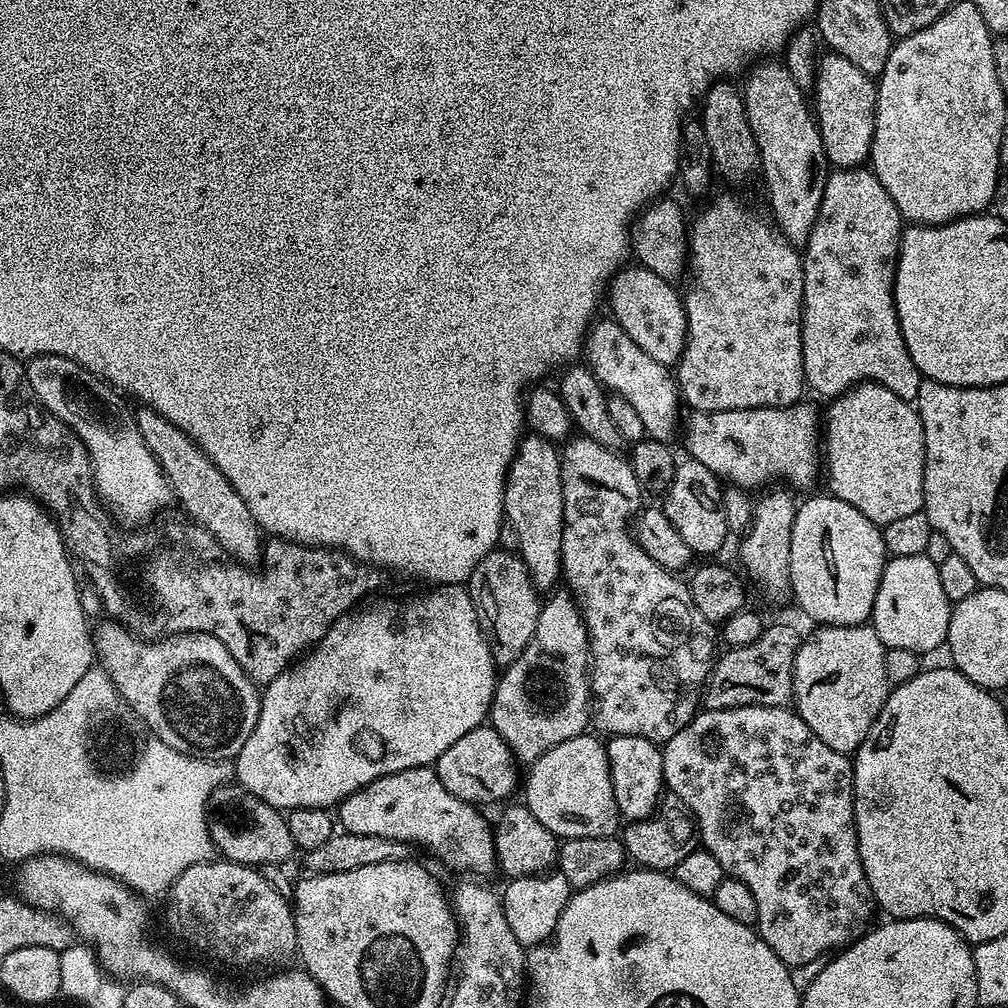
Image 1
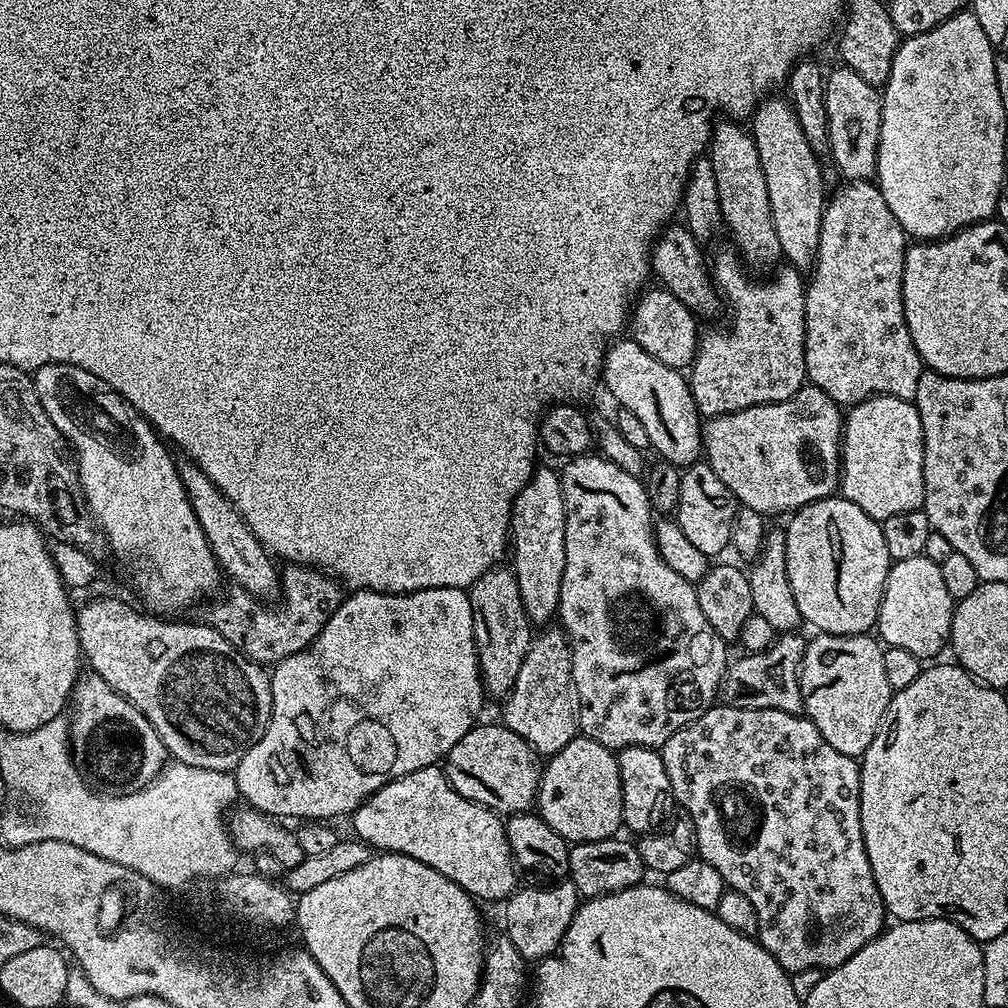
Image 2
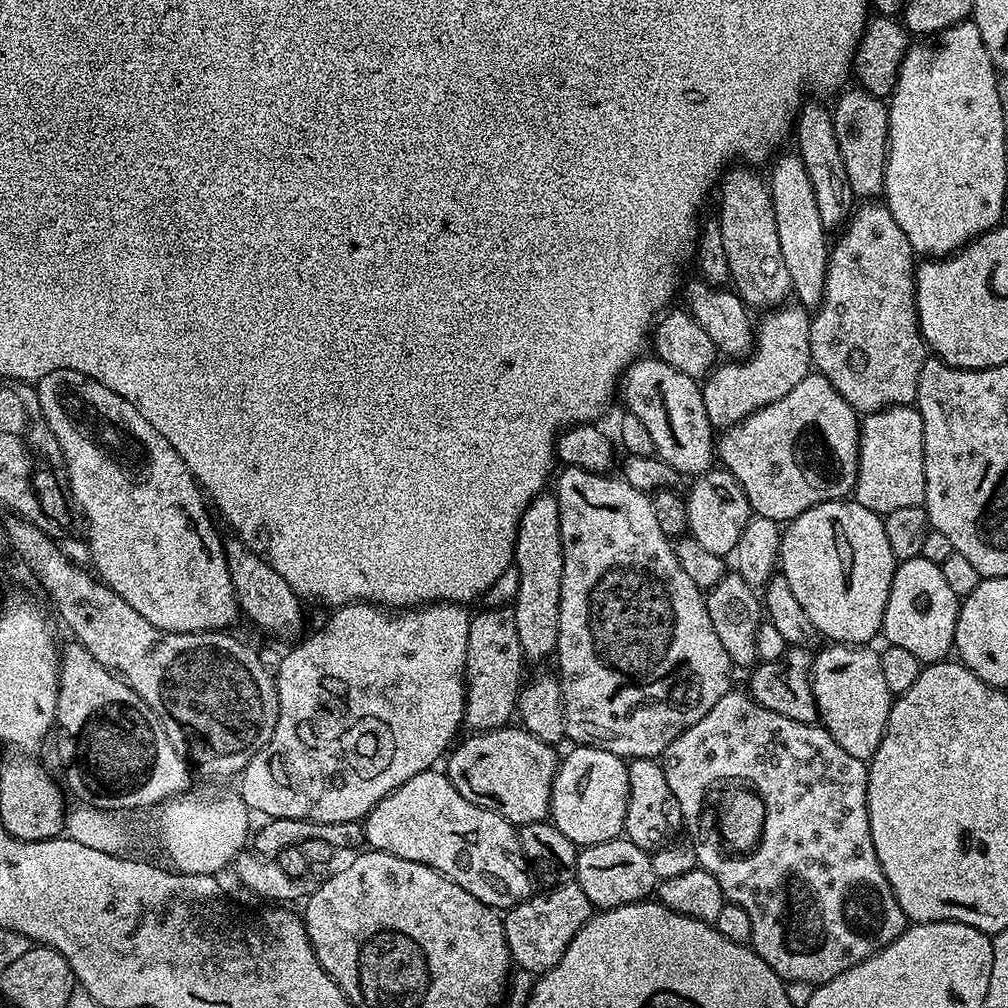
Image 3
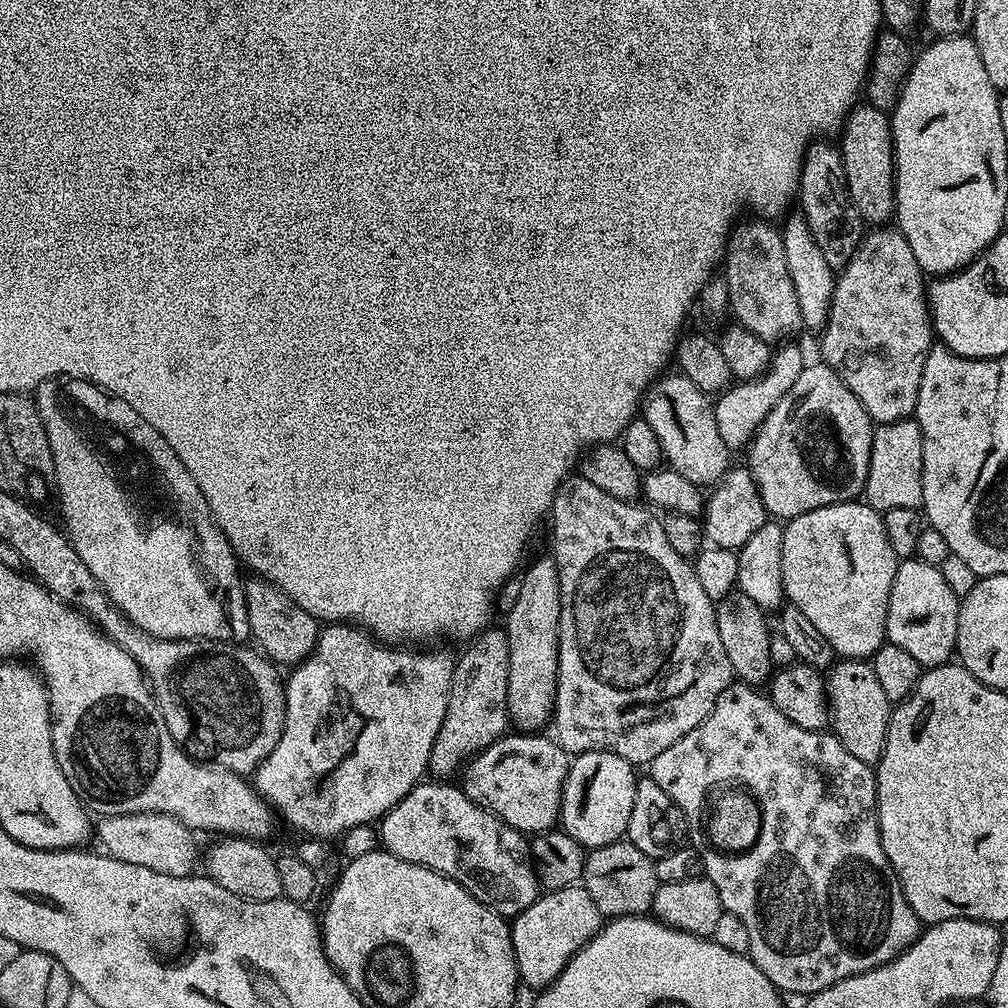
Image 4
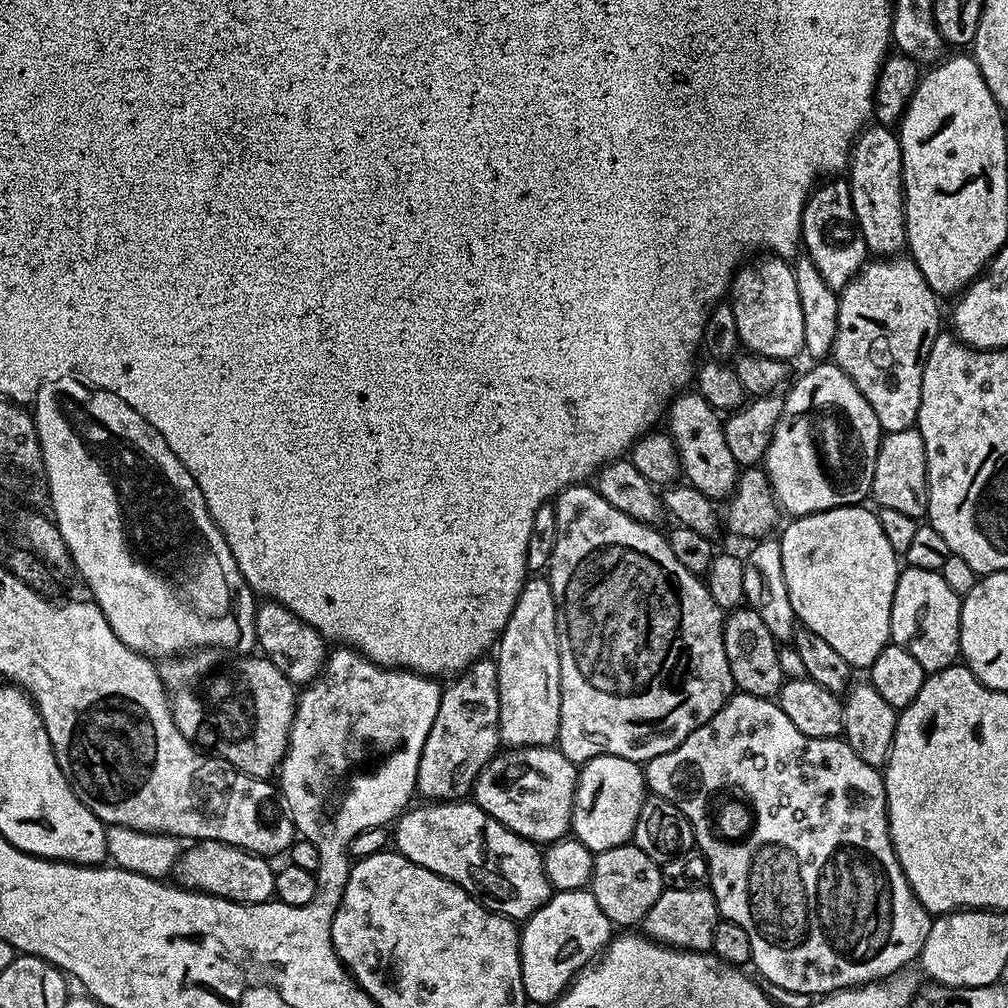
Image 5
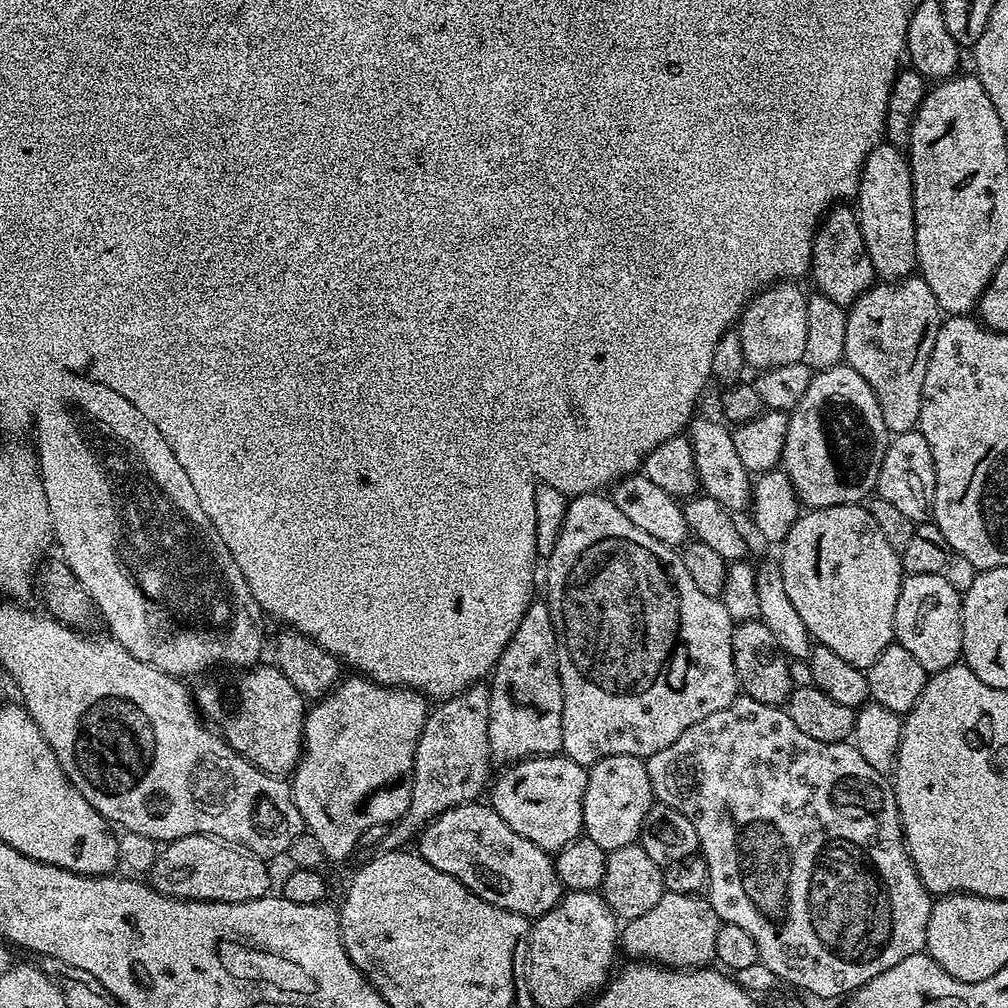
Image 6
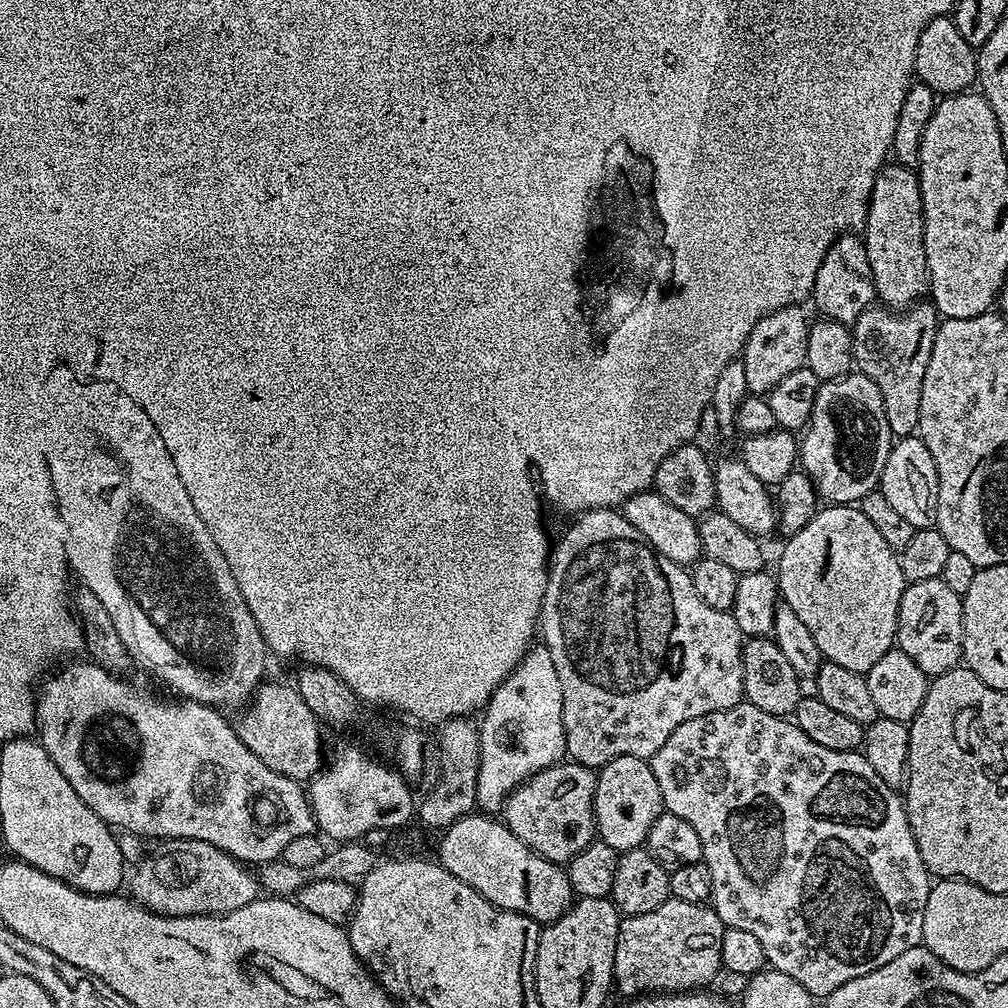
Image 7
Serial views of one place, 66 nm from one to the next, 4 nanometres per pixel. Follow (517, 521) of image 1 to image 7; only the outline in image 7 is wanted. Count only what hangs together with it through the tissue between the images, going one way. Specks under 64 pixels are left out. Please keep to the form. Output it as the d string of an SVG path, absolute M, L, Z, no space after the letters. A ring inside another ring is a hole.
M536 642L529 647L515 670L494 690L478 727L480 761L476 783L476 805L481 813L496 814L503 809L508 795L534 774L565 759L566 730L562 718L562 684L554 670L548 647Z

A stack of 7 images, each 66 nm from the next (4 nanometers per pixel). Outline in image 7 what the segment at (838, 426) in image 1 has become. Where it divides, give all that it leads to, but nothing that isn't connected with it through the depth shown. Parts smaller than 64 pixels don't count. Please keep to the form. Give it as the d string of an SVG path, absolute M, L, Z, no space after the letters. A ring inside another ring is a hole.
M919 435L901 436L893 443L890 454L886 458L886 466L882 466L878 491L884 495L910 522L915 529L931 528L936 522L938 510L938 470L934 466L934 458L930 450L924 445Z

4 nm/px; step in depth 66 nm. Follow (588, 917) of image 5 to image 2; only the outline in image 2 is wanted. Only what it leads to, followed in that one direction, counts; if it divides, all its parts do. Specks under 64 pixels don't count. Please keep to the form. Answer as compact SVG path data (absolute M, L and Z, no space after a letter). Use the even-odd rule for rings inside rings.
M565 878L551 886L553 888L517 887L502 904L503 931L508 940L514 942L514 950L518 950L518 954L522 954L528 962L539 962L559 949L566 930L582 903L582 897L572 885L571 879Z

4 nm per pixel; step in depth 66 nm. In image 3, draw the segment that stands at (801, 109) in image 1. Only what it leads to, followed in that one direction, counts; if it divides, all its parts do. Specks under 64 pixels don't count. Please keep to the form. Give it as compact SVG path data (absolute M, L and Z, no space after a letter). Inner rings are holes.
M791 155L782 157L772 168L770 189L774 219L778 228L779 247L785 258L787 273L790 274L795 303L815 310L824 301L830 236L818 214L818 202L814 199L814 186L810 186L810 174L806 172L806 166L799 155Z

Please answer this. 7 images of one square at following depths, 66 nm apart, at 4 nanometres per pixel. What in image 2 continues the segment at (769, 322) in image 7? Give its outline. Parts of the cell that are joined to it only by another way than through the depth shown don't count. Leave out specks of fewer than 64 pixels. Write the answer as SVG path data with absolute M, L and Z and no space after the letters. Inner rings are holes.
M730 118L717 121L713 125L708 147L708 157L718 186L723 225L729 228L736 244L735 249L747 263L775 265L781 259L781 247L770 214L765 171L762 170L751 133L737 124L737 121Z

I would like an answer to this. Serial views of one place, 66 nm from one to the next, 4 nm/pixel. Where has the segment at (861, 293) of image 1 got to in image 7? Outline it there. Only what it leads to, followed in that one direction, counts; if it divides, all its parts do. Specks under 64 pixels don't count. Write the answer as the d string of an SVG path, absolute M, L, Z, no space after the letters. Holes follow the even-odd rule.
M920 302L903 314L883 306L867 308L851 329L855 367L882 393L882 406L893 437L911 436L920 427L922 378L926 378L937 323L936 305Z

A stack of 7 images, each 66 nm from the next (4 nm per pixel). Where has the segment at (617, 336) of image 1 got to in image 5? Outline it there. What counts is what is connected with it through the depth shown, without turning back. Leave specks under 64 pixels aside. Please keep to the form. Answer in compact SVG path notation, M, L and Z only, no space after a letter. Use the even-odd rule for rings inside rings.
M684 390L669 403L666 424L667 420L666 431L676 443L683 479L713 502L731 496L736 489L738 465L734 454L730 454L730 446L726 446L721 413L710 407L699 391Z

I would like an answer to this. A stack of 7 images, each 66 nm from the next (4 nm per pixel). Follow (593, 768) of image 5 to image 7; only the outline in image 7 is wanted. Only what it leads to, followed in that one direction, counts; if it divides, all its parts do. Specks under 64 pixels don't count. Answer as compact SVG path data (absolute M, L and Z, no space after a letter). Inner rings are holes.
M623 756L599 769L592 809L599 839L604 840L606 846L615 848L617 853L641 847L647 841L650 826L654 826L654 820L665 811L662 790L658 790L658 778L654 778L651 763L642 758Z

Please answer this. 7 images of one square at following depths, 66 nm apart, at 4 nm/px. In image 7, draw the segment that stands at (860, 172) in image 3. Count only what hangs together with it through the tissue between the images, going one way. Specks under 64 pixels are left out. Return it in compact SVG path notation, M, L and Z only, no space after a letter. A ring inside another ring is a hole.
M888 162L880 169L868 203L868 217L862 229L862 239L866 246L866 258L870 258L870 270L874 274L877 301L883 307L893 310L911 309L923 297L920 295L923 292L925 295L930 288L924 245L924 207L920 193L920 178L911 167Z

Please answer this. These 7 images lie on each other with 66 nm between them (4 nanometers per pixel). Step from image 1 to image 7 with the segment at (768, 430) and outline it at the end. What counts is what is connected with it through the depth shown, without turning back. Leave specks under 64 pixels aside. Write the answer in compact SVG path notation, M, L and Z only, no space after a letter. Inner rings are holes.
M853 370L840 380L823 381L816 389L814 410L798 440L798 464L812 480L821 501L832 506L852 506L866 494L877 491L882 466L886 466L893 443L890 422L886 422L886 410L882 406L882 393L874 382L870 382L870 378L863 376L859 370Z

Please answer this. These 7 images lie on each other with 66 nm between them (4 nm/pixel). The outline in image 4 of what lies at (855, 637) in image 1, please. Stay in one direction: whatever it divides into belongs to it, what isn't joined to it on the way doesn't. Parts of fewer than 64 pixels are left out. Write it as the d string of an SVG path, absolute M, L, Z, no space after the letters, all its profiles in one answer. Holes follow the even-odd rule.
M841 659L827 673L826 687L831 731L840 739L842 746L846 746L846 750L850 750L854 758L858 758L858 762L876 765L886 746L888 723L894 704L882 690L873 665L864 660Z

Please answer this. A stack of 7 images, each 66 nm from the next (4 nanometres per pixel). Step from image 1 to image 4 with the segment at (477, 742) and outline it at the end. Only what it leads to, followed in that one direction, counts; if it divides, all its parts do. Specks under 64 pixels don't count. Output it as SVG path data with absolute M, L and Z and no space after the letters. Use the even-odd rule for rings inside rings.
M505 734L473 756L463 769L466 795L521 834L550 832L560 819L562 790L568 777L569 753L551 735Z

